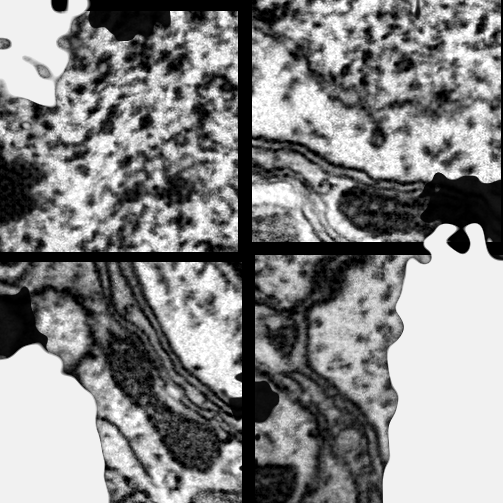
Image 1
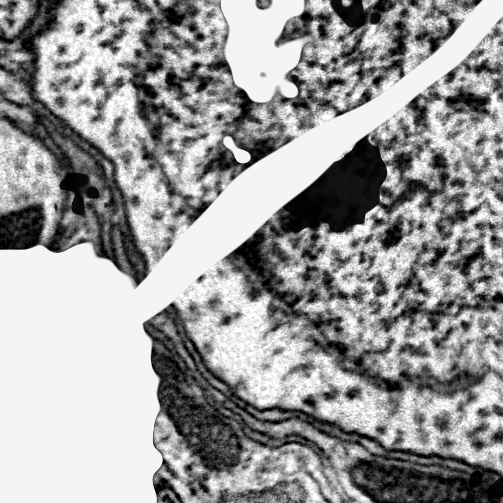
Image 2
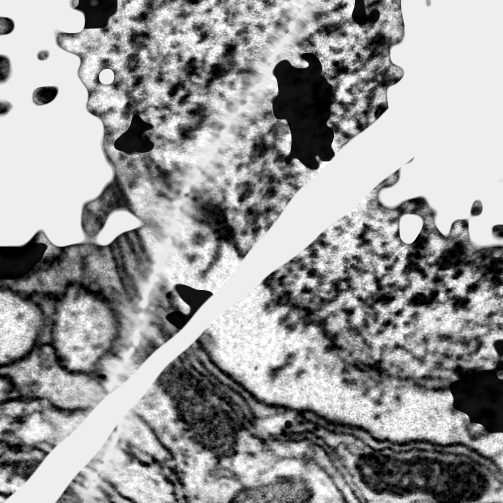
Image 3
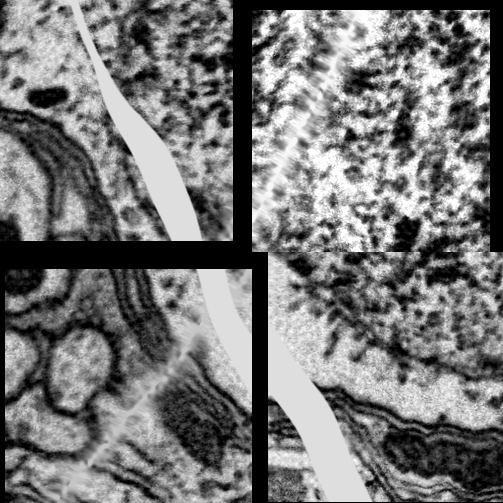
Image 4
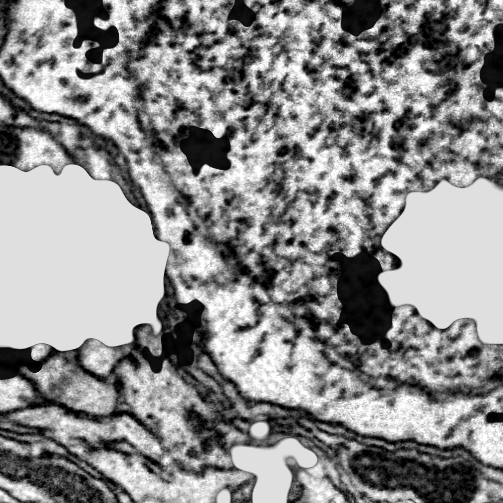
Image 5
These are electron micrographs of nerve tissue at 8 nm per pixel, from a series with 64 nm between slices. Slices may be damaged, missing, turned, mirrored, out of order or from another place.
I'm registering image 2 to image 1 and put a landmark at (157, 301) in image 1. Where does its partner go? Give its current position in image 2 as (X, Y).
(180, 304)

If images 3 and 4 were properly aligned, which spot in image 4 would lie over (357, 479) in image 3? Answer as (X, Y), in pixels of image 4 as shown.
(382, 457)

